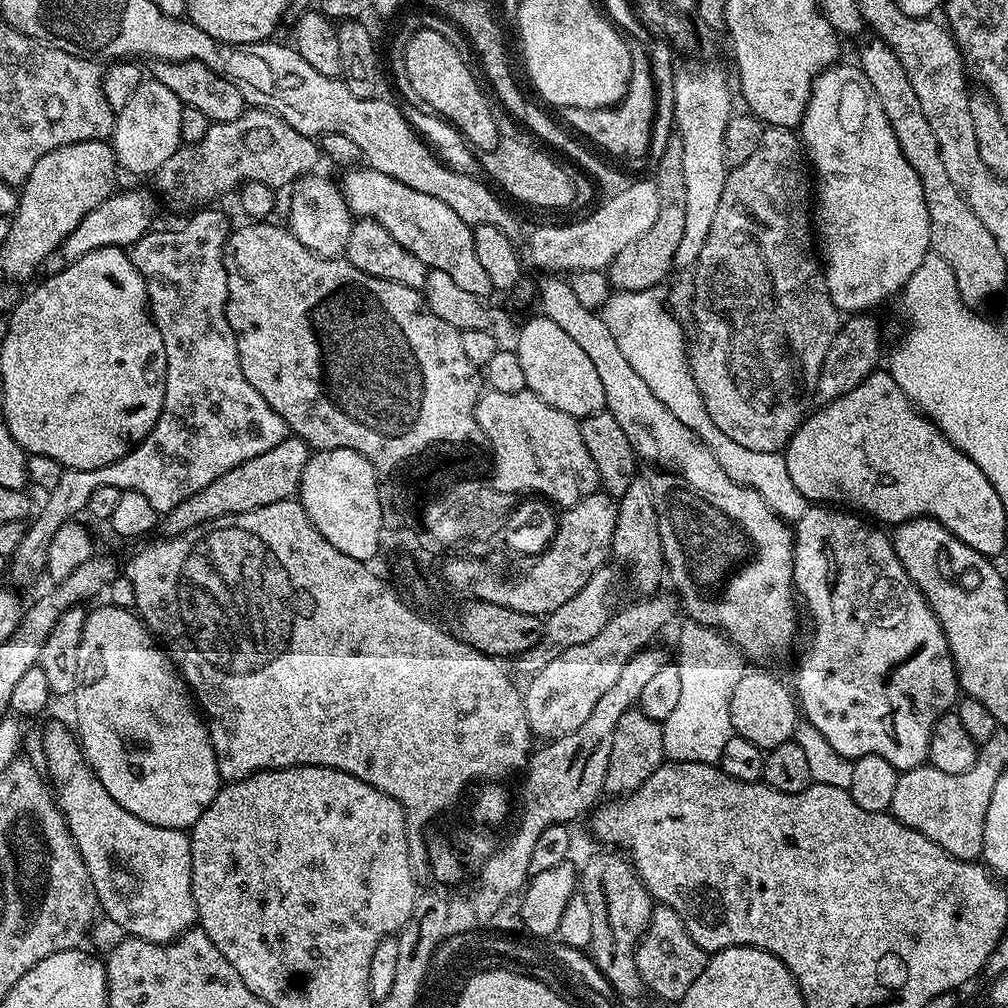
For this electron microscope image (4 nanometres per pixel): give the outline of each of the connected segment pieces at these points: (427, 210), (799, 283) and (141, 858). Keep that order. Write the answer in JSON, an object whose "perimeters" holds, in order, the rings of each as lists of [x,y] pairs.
{"perimeters":[[[[352,166],[342,179],[344,201],[356,218],[377,220],[394,238],[414,254],[414,258],[422,258],[429,270],[437,268],[446,270],[458,286],[470,290],[470,294],[481,298],[493,295],[494,289],[490,278],[486,275],[482,262],[478,262],[478,254],[474,254],[474,239],[470,238],[470,226],[446,206],[438,198],[430,194],[422,194],[422,190],[410,190],[410,186],[402,186],[390,176],[367,166]]],[[[767,127],[758,144],[758,149],[750,154],[746,162],[735,165],[728,173],[726,185],[723,186],[721,201],[718,202],[717,213],[714,214],[713,225],[707,234],[706,243],[702,246],[694,272],[694,306],[691,323],[696,324],[696,337],[691,337],[688,349],[688,365],[692,371],[694,382],[702,394],[703,404],[711,421],[720,432],[728,435],[733,442],[758,452],[781,451],[791,439],[797,428],[803,423],[808,409],[806,404],[820,381],[822,366],[826,354],[837,333],[840,331],[842,314],[834,306],[826,286],[823,265],[814,247],[812,231],[812,178],[808,167],[803,145],[793,129],[784,127]]],[[[64,724],[46,725],[44,737],[40,740],[40,748],[44,751],[45,765],[43,764],[43,767],[46,769],[47,779],[54,789],[56,803],[59,804],[60,811],[64,814],[64,821],[68,823],[68,829],[76,843],[76,849],[80,851],[80,857],[84,859],[84,865],[88,871],[88,883],[96,892],[96,903],[99,911],[103,915],[105,912],[121,928],[121,933],[129,936],[137,936],[146,942],[154,942],[155,944],[168,944],[171,940],[177,940],[182,933],[188,931],[189,928],[197,923],[196,904],[192,901],[192,859],[190,858],[189,833],[178,828],[159,828],[150,822],[142,822],[142,818],[130,814],[130,810],[122,810],[122,806],[118,806],[118,802],[114,802],[114,798],[110,798],[110,794],[106,794],[106,786],[102,786],[102,782],[89,766],[88,760],[84,756],[84,749],[81,748],[75,731],[69,725],[68,728]]]]}

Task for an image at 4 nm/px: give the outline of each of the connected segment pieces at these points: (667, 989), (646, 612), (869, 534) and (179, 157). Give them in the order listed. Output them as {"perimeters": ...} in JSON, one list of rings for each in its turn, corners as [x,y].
{"perimeters":[[[[656,904],[652,909],[652,917],[644,936],[640,939],[640,945],[636,947],[636,961],[638,962],[638,974],[644,980],[645,989],[653,992],[660,1000],[672,1000],[679,1002],[694,986],[698,974],[706,966],[709,953],[705,952],[694,938],[690,938],[690,930],[682,922],[680,915],[670,906]]],[[[652,594],[640,601],[618,611],[615,611],[609,620],[589,642],[581,645],[572,646],[565,653],[560,654],[554,661],[548,662],[538,673],[535,673],[529,680],[530,684],[525,686],[523,698],[525,712],[532,733],[535,737],[542,737],[542,740],[556,739],[564,737],[566,734],[573,733],[574,730],[586,722],[590,716],[595,703],[598,702],[611,686],[614,686],[615,679],[619,677],[622,667],[633,657],[633,654],[647,647],[651,640],[664,626],[668,625],[674,618],[676,612],[679,613],[680,604],[675,595]]],[[[809,506],[802,514],[802,518],[795,522],[792,545],[792,587],[799,603],[803,607],[804,604],[808,607],[809,628],[808,637],[804,640],[804,649],[800,652],[800,665],[796,668],[794,695],[803,719],[810,726],[814,726],[814,729],[818,730],[823,738],[826,738],[838,755],[844,756],[851,762],[855,762],[863,756],[886,758],[886,762],[890,762],[890,766],[894,766],[900,772],[909,772],[912,768],[921,767],[927,761],[932,727],[938,722],[940,716],[957,703],[958,681],[956,667],[938,618],[932,612],[932,607],[926,602],[924,595],[918,590],[918,586],[914,586],[914,582],[906,574],[906,570],[894,550],[889,533],[887,531],[879,532],[879,530],[884,531],[875,523],[869,522],[851,511],[837,510],[832,506]]],[[[249,107],[238,118],[234,118],[234,122],[209,123],[202,142],[184,144],[177,148],[174,154],[170,154],[170,158],[166,158],[166,162],[162,162],[162,166],[154,174],[154,180],[157,190],[174,207],[191,209],[193,206],[215,201],[212,200],[215,196],[224,196],[227,192],[235,193],[240,185],[250,182],[262,182],[273,190],[281,190],[280,188],[284,187],[287,189],[301,176],[315,173],[319,160],[322,160],[320,145],[313,137],[304,136],[294,130],[294,126],[290,126],[271,110]]]]}

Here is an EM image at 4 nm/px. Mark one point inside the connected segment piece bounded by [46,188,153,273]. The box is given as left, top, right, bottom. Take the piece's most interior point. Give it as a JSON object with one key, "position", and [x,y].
{"position":[120,221]}

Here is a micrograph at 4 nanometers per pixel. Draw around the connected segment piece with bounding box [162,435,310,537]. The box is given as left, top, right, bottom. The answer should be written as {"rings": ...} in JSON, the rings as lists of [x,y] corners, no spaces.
{"rings":[[[289,435],[287,440],[278,442],[278,446],[266,450],[266,454],[258,454],[258,458],[250,458],[234,466],[234,470],[226,470],[226,474],[214,478],[210,486],[202,486],[202,490],[190,494],[190,498],[178,502],[174,510],[163,513],[163,535],[181,536],[186,534],[186,530],[194,530],[214,518],[246,514],[250,510],[258,510],[274,502],[293,499],[299,493],[302,470],[306,468],[309,455],[307,442]]]}

